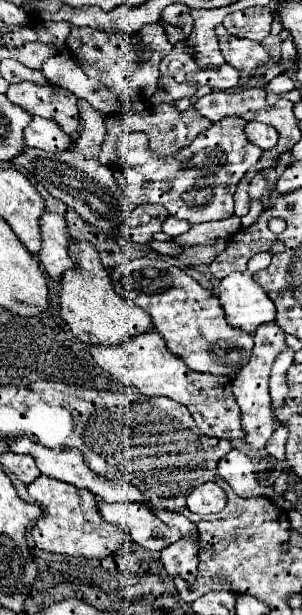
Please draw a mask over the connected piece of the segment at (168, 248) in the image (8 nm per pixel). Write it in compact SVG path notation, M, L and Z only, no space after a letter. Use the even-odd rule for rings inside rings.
M151 242L151 248L161 252L161 254L169 254L169 256L177 256L179 254L179 244L175 242Z

